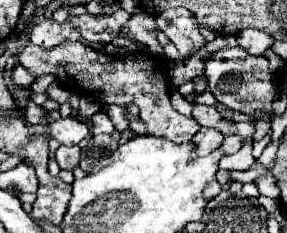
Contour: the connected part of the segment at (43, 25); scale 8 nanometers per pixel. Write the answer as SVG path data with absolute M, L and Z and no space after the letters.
M42 18L32 26L30 42L42 48L54 48L64 40L78 40L80 32L74 30L70 20L56 22L54 18Z

